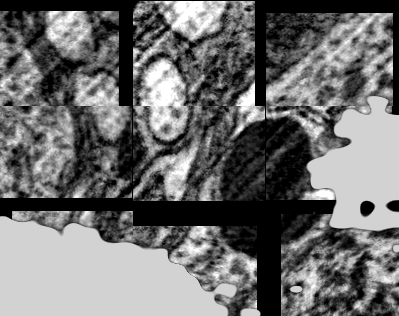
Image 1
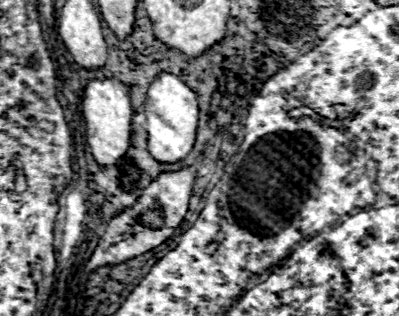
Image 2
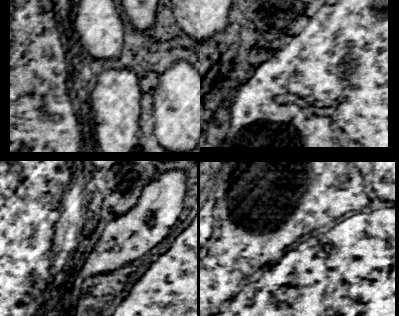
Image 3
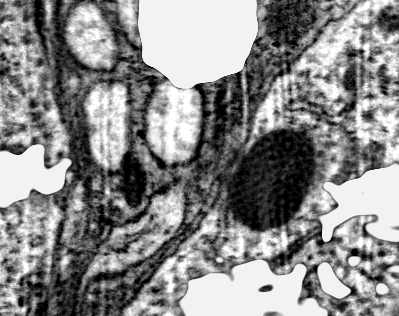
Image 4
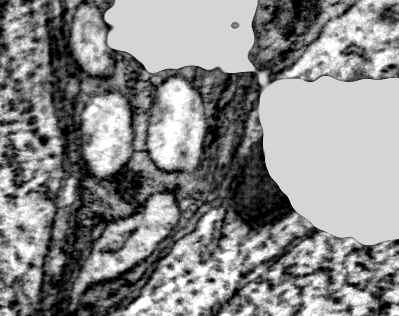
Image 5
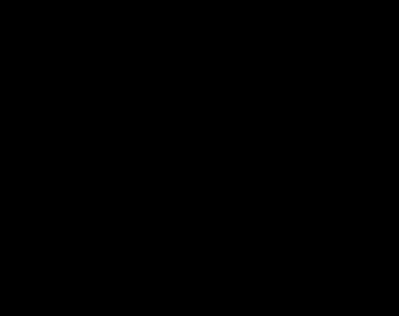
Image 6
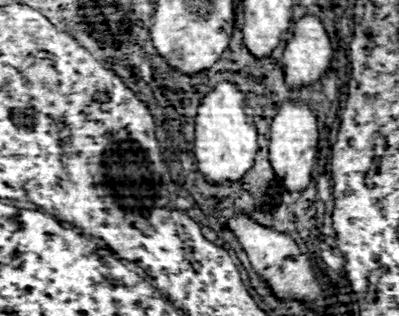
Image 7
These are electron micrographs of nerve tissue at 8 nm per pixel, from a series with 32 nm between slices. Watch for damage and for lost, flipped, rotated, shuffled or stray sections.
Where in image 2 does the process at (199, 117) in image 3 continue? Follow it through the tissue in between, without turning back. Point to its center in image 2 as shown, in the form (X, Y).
(171, 113)

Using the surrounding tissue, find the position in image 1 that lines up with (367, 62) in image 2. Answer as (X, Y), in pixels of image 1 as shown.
(359, 64)

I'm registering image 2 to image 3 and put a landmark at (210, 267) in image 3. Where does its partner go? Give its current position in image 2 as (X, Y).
(219, 265)

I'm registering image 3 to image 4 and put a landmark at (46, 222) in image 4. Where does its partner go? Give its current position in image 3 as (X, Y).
(41, 226)

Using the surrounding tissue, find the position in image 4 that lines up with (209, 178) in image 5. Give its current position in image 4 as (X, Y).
(209, 180)

